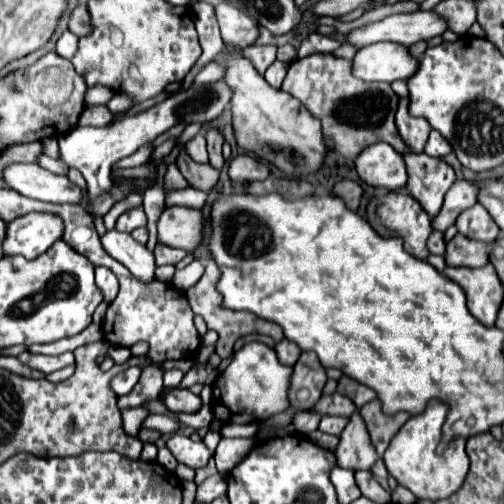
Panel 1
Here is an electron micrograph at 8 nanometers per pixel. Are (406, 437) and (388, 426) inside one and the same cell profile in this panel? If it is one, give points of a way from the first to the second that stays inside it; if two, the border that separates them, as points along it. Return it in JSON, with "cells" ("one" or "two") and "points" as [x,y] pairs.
{"cells":"two","points":[[382,458],[391,440],[394,439],[395,434],[399,432],[403,424],[406,424],[412,415]]}

